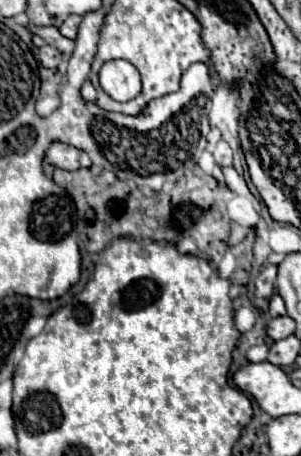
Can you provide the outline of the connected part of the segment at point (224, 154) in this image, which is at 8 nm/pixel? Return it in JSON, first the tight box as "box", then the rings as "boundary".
{"box":[214,140,232,166],"boundary":[[[224,140],[218,142],[218,146],[214,150],[214,158],[216,158],[216,162],[220,166],[232,166],[232,150],[230,150],[230,146]]]}

